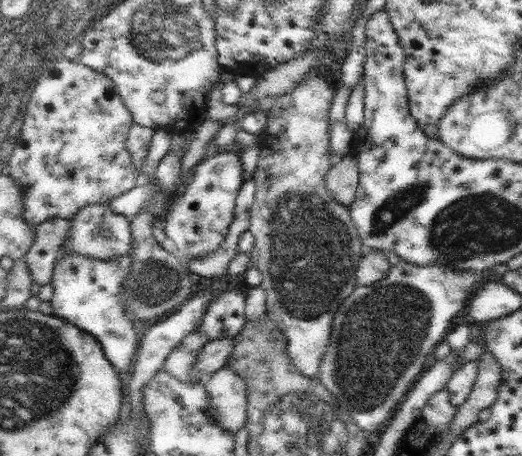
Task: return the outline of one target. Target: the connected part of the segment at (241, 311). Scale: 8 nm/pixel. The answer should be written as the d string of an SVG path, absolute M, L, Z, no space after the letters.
M241 290L215 292L202 323L193 334L205 335L209 342L237 337L246 323L246 297L243 293Z

